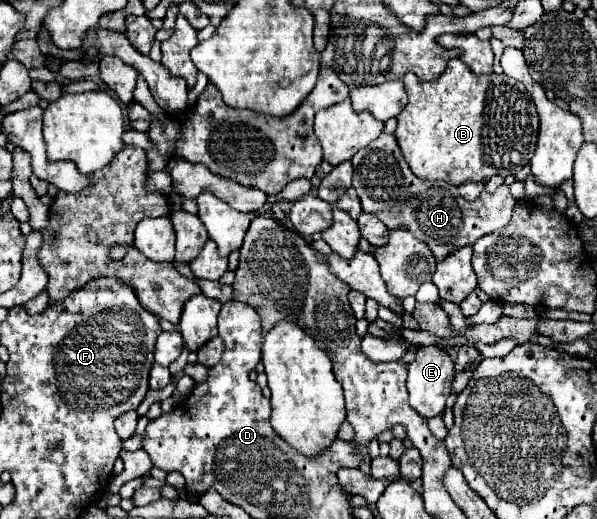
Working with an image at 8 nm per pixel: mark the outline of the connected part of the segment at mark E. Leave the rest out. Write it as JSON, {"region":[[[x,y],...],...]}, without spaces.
{"region":[[[440,346],[416,350],[416,358],[408,364],[410,406],[422,416],[432,418],[444,412],[446,398],[454,380],[454,364]]]}

